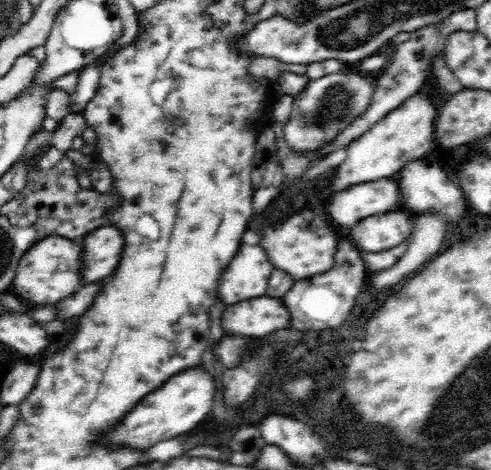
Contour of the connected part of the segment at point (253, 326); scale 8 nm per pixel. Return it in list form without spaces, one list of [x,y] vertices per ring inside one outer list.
[[[264,295],[226,307],[222,325],[226,333],[263,338],[291,329],[290,312],[282,297]]]

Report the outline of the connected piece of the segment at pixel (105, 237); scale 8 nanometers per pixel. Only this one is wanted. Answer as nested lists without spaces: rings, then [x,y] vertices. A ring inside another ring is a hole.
[[[102,226],[85,233],[84,236],[78,238],[78,243],[81,246],[81,267],[79,268],[79,280],[81,281],[79,284],[80,286],[86,286],[86,284],[100,282],[114,272],[114,264],[121,257],[124,237],[113,226]]]

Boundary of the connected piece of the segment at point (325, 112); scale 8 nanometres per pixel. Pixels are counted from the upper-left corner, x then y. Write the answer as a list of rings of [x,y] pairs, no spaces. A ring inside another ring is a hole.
[[[343,69],[336,74],[310,79],[307,86],[293,96],[291,117],[283,126],[286,141],[298,151],[317,149],[368,106],[373,86],[372,81],[362,77],[362,73],[360,77],[357,71],[350,74]]]

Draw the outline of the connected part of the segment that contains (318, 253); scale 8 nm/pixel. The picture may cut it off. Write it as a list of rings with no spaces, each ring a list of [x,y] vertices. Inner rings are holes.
[[[295,214],[281,224],[267,225],[257,230],[260,246],[274,269],[281,270],[295,281],[325,273],[332,265],[336,248],[335,235],[329,224],[316,214]]]

